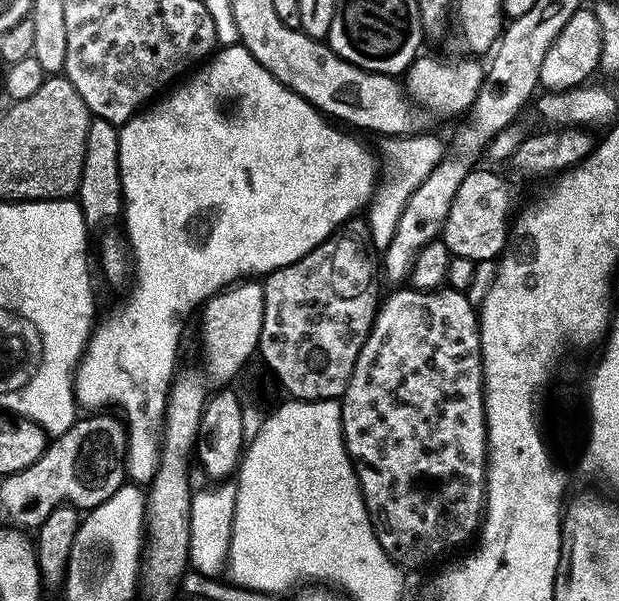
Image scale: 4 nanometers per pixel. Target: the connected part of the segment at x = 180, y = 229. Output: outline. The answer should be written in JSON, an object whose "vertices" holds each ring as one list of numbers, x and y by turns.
{"vertices":[[242,45,228,46,226,49,220,50,218,54,214,56,213,61,208,62,206,65,200,66,198,70,194,72,186,80,188,81,184,87,176,86,168,99,160,98,158,102,154,104,150,109,144,110,142,113,135,116,134,119,122,124,119,132,119,140,121,141,121,177,123,178,123,205,125,208,125,224,127,223,127,231,125,230,126,242,131,245,131,254,133,256,133,282,130,284,129,292,131,296,128,297,127,303,123,303,103,324,94,328,93,334,86,344,83,352,83,358,75,373,75,397,80,408,83,407,101,407,97,409,111,409,107,407,123,407,123,411,127,414,127,419,131,422,131,429,129,425,129,435,132,440,135,439,139,443,151,443,154,441,162,440,163,437,163,424,167,422,167,398,171,392,171,384,174,383,177,374,177,366,175,362,179,359,179,342,183,339,183,330,187,327,187,322,191,319,191,314,198,312,206,303,210,301,215,295,220,295,222,291,227,290,228,287,234,287,236,283,244,281,255,281,260,277,266,277,272,275,275,271,285,269,289,265,293,265,297,261,301,261,309,253,313,253,313,249,317,249,326,239,331,238,340,229,348,226,351,220,356,218,370,204,375,195,377,184,381,179,381,167,377,162,377,155,374,150,372,152,365,144,359,139,354,139,351,134,346,130,340,129,330,118,324,116,322,111,318,111,315,106,309,101,302,99,296,91,291,91,284,83,278,83,275,76,267,72,260,63,255,60,250,53,247,52,246,47]]}

